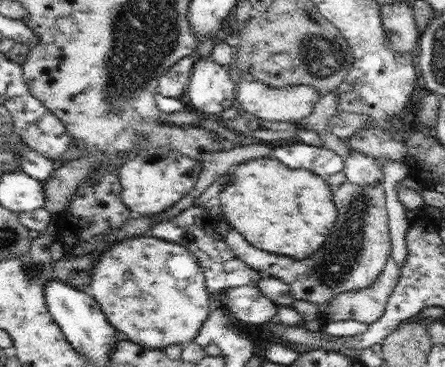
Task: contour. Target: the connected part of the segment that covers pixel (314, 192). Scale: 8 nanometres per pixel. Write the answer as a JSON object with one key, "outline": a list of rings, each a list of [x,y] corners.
{"outline":[[[260,157],[238,164],[216,185],[222,215],[253,247],[305,259],[327,241],[337,209],[329,185],[307,169],[289,169],[279,158]]]}

